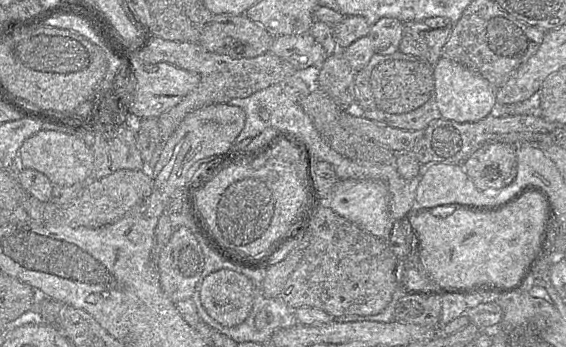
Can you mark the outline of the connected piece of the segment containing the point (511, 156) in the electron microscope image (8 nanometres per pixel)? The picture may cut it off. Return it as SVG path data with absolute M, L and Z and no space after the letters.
M491 142L476 150L462 167L476 188L481 191L502 189L517 173L516 145Z

